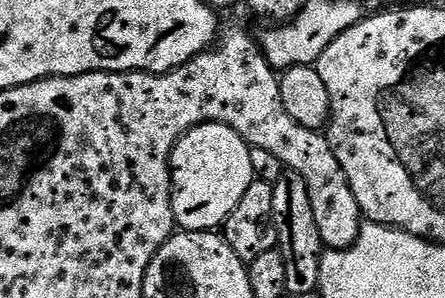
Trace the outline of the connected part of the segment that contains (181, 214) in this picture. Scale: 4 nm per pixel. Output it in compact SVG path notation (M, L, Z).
M200 124L191 128L172 151L172 209L177 225L186 232L210 232L219 229L242 194L252 184L254 166L250 166L250 145L225 124Z

